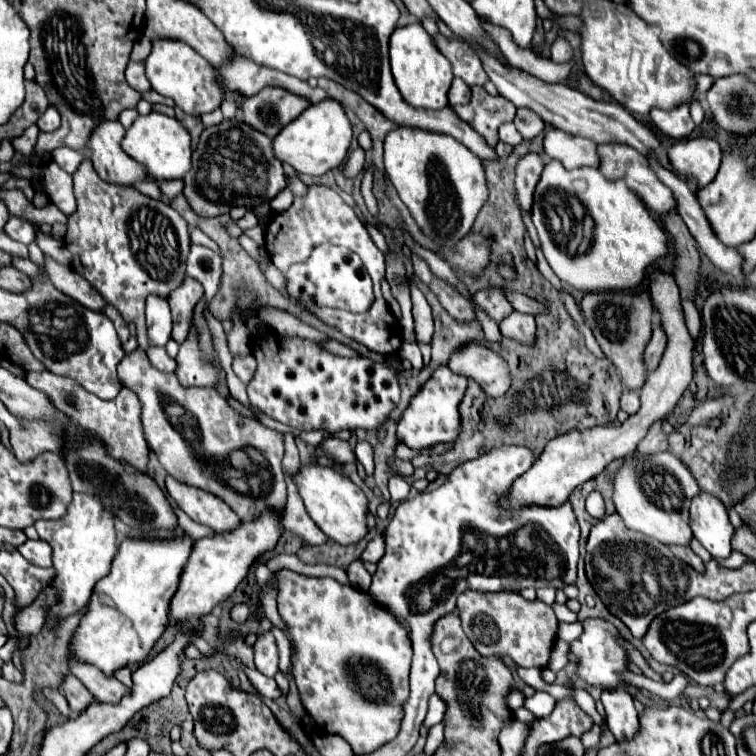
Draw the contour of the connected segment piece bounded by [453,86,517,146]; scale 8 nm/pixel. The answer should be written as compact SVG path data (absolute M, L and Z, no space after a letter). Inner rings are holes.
M473 86L473 98L469 104L453 108L459 118L469 122L485 140L495 146L499 142L497 128L505 122L513 122L517 108L509 100L491 96L483 86Z

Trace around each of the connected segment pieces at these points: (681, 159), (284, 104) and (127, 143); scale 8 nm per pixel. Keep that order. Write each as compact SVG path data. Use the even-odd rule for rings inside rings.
M693 138L673 144L667 150L671 166L685 178L695 178L699 188L713 182L719 164L721 148L713 138Z
M265 86L261 92L253 94L253 98L245 100L243 122L275 138L277 132L295 120L309 104L309 98L287 92L281 86Z
M149 112L147 116L137 116L137 120L127 130L121 146L131 158L145 164L149 174L155 180L183 178L191 168L191 136L189 136L189 130L177 118L169 118L161 112Z

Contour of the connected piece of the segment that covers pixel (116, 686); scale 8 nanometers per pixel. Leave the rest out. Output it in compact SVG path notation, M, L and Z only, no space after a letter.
M71 660L69 662L69 668L89 688L89 692L93 696L97 696L101 702L117 704L117 700L121 700L123 696L129 694L129 688L125 684L121 684L113 676L103 676L95 666L89 666L89 664L81 664L81 662Z

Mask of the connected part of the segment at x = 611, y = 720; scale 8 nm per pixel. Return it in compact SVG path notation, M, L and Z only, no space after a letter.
M605 690L601 702L607 712L607 726L617 740L633 740L639 724L639 716L633 706L633 698L625 690Z

